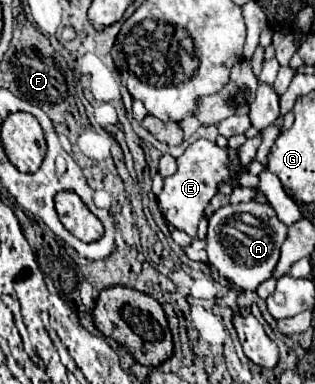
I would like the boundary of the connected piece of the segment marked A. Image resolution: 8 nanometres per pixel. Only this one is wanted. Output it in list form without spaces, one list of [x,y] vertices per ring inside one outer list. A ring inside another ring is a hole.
[[[245,202],[245,204],[227,204],[213,212],[209,218],[207,232],[207,256],[209,264],[217,268],[221,276],[239,286],[239,290],[255,292],[257,286],[273,276],[273,270],[279,262],[281,244],[287,238],[287,226],[277,218],[275,210],[269,204]],[[243,214],[251,214],[255,224],[245,224]]]

